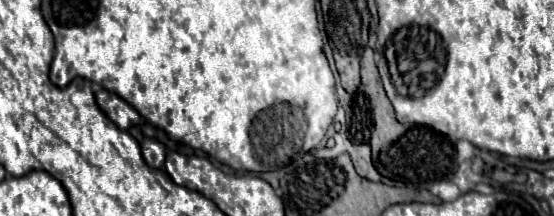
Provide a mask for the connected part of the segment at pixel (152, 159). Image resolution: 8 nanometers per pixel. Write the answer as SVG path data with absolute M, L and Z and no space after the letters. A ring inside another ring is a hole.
M144 138L141 142L141 152L143 158L146 158L148 166L152 166L156 170L163 167L166 159L166 149L160 142L150 138Z

